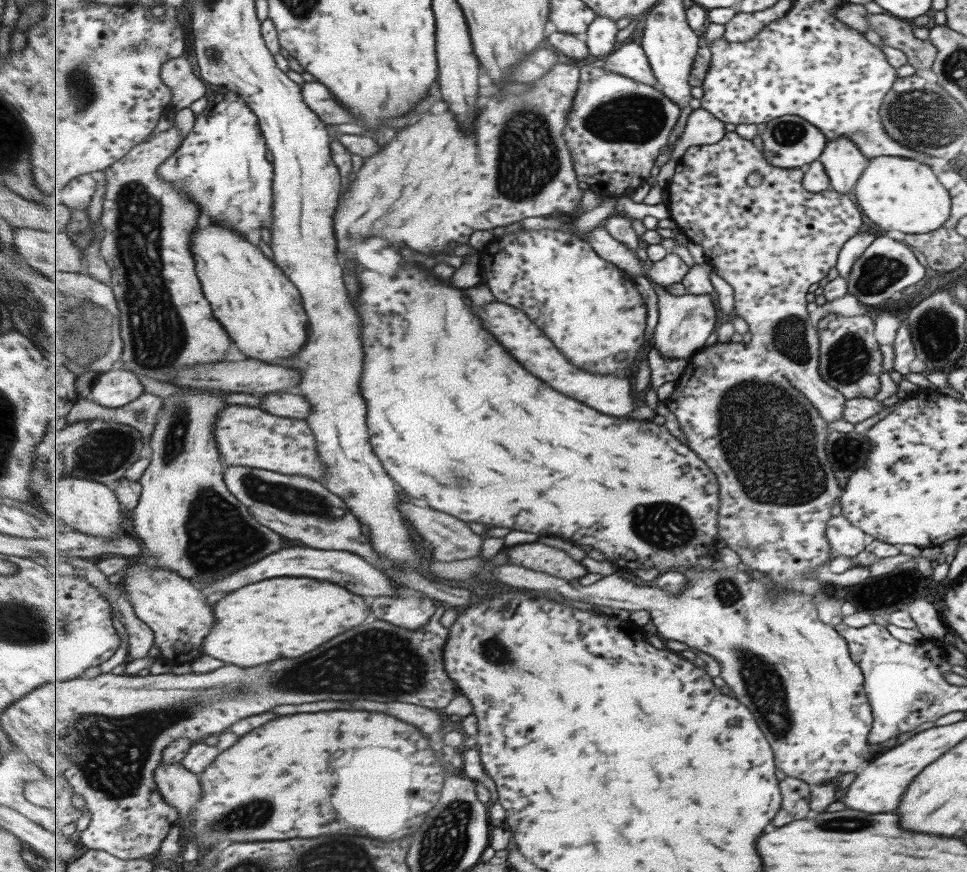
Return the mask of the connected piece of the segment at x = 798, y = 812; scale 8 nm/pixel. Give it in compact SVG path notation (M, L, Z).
M788 776L780 782L784 797L781 816L777 816L777 828L787 826L789 822L803 820L807 814L812 814L812 785L799 778Z

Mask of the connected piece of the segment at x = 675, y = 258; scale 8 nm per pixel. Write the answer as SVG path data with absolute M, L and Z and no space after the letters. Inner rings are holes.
M669 253L663 260L653 262L646 268L645 276L649 276L649 280L659 286L669 286L683 282L685 275L690 271L689 266L683 262L683 258L679 254Z

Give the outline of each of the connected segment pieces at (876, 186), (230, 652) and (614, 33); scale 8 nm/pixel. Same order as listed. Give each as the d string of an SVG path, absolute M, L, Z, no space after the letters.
M878 156L872 158L859 182L853 188L861 212L881 230L899 230L905 234L923 234L939 228L950 213L948 190L937 181L937 177L925 164L900 156Z
M277 578L249 584L217 604L217 628L204 652L229 665L259 666L281 658L299 658L335 636L363 624L372 612L363 596L313 578Z
M599 15L590 25L584 37L593 56L609 56L615 52L620 33L616 20Z

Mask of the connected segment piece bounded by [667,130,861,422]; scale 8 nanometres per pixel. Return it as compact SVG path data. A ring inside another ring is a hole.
M729 131L723 140L720 140L717 144L706 144L703 146L690 146L687 152L680 158L677 163L676 173L673 175L672 181L667 186L667 190L670 192L670 204L669 210L671 219L677 224L677 228L680 232L693 241L695 244L701 245L704 250L706 262L711 266L717 268L716 272L719 276L722 276L735 291L736 307L734 312L739 317L743 317L745 322L750 326L750 333L752 340L750 345L756 350L756 353L765 360L774 364L779 371L789 379L789 382L805 396L811 400L811 404L820 413L820 416L827 422L833 422L842 418L842 410L845 407L844 396L841 396L837 389L833 389L827 384L827 382L817 374L817 332L813 328L813 322L811 322L811 316L807 312L807 294L811 291L811 288L815 286L815 282L819 282L829 268L836 266L835 258L838 258L837 252L840 252L839 248L843 246L845 242L851 239L851 236L859 230L861 226L861 214L859 210L855 208L855 204L847 198L845 193L836 193L828 188L822 192L809 192L804 187L804 174L806 170L804 168L779 168L777 165L772 165L767 159L764 153L757 150L757 146L751 142L751 140L745 140L737 131ZM757 172L762 176L761 184L757 187L749 186L747 184L747 178Z

